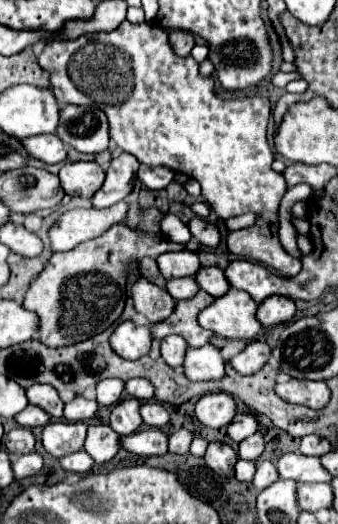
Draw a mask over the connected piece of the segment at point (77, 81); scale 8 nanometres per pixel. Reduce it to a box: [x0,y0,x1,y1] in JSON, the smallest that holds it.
[38,19,300,277]

